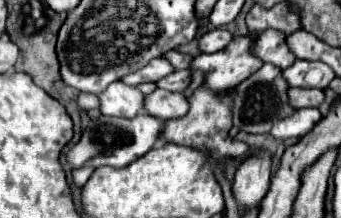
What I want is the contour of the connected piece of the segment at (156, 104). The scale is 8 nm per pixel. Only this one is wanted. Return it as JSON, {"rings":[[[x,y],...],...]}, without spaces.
{"rings":[[[154,90],[146,98],[146,112],[154,114],[162,120],[170,118],[180,118],[188,112],[188,100],[182,92],[168,92],[168,90]]]}

